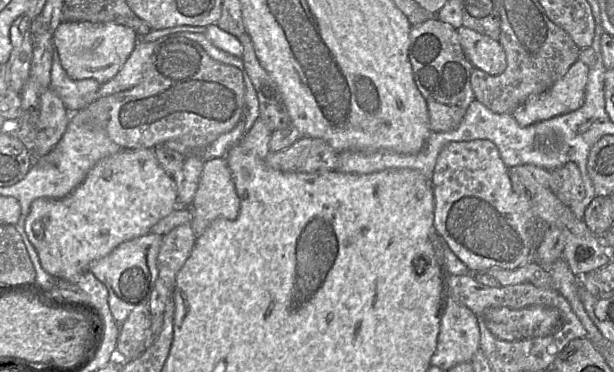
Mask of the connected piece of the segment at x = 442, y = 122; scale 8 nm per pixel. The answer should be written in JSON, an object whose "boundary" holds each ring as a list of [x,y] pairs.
{"boundary":[[[436,17],[412,26],[409,60],[415,84],[427,103],[431,130],[455,130],[462,122],[469,105],[476,99],[471,85],[475,67],[461,47],[458,30]]]}

